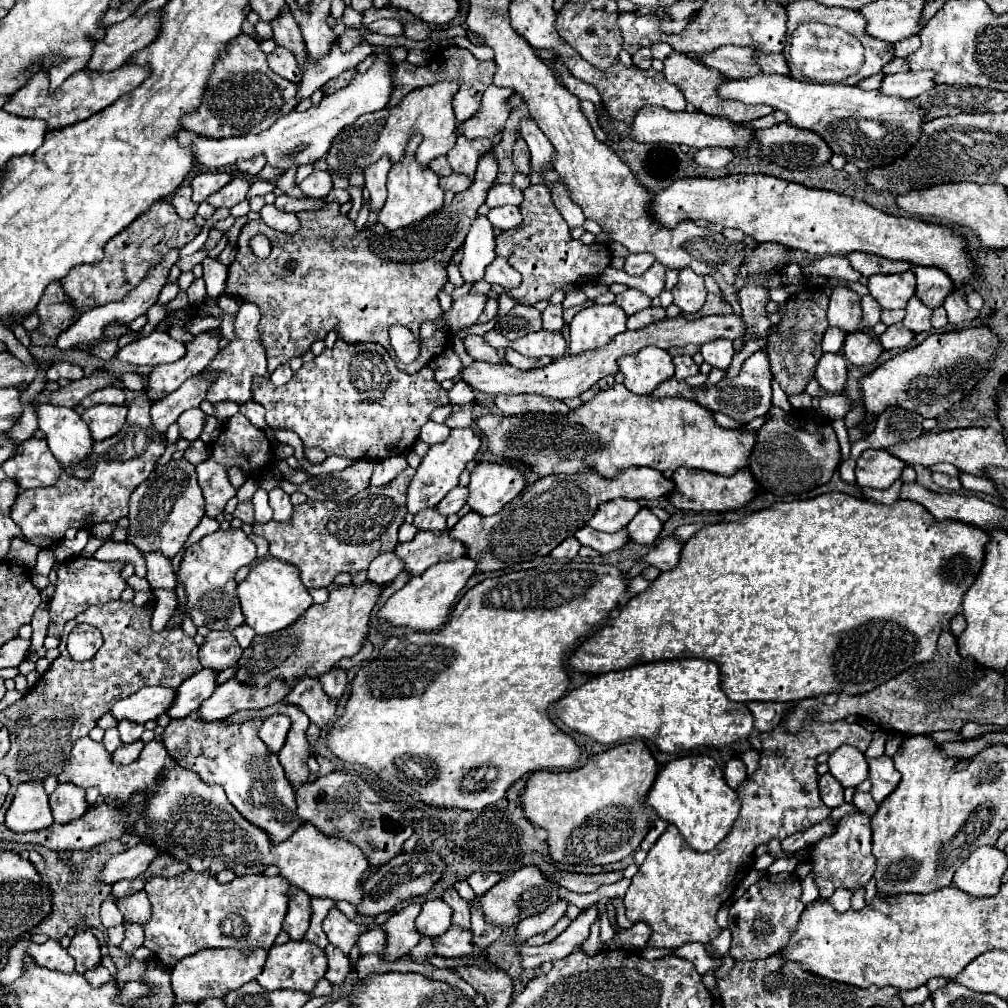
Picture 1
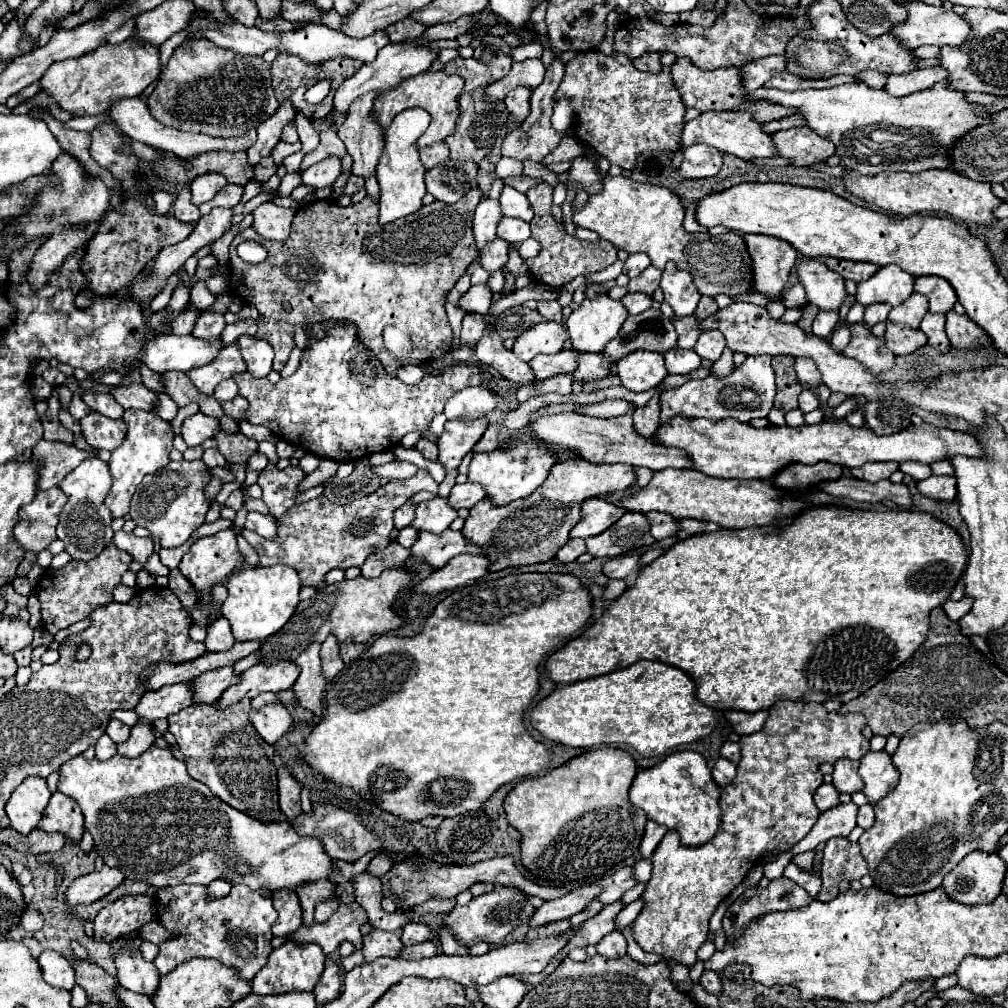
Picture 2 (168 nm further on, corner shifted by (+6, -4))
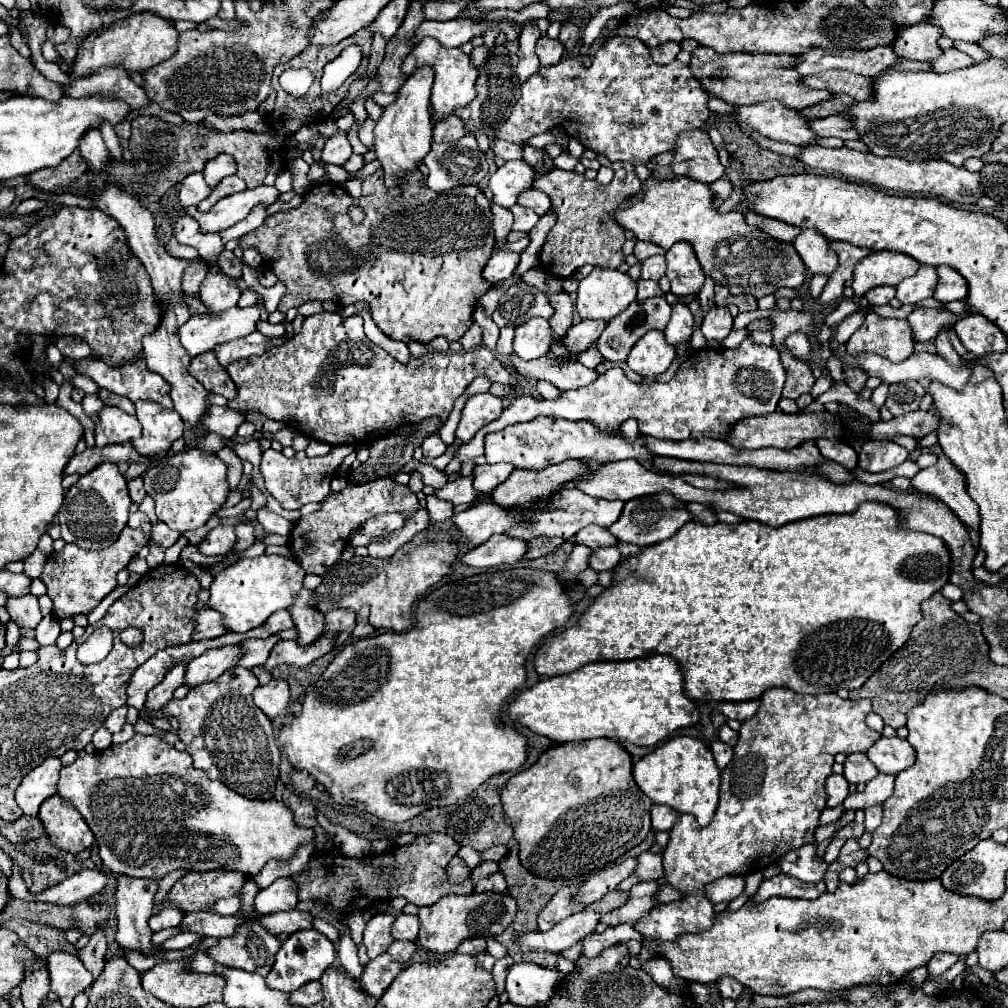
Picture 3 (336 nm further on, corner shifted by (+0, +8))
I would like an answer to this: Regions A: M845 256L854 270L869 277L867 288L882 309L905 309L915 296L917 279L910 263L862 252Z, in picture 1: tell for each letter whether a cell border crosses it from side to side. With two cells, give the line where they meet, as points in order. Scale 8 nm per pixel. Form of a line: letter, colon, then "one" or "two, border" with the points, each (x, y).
A: two, border (912, 270), (898, 273), (874, 273), (868, 276)

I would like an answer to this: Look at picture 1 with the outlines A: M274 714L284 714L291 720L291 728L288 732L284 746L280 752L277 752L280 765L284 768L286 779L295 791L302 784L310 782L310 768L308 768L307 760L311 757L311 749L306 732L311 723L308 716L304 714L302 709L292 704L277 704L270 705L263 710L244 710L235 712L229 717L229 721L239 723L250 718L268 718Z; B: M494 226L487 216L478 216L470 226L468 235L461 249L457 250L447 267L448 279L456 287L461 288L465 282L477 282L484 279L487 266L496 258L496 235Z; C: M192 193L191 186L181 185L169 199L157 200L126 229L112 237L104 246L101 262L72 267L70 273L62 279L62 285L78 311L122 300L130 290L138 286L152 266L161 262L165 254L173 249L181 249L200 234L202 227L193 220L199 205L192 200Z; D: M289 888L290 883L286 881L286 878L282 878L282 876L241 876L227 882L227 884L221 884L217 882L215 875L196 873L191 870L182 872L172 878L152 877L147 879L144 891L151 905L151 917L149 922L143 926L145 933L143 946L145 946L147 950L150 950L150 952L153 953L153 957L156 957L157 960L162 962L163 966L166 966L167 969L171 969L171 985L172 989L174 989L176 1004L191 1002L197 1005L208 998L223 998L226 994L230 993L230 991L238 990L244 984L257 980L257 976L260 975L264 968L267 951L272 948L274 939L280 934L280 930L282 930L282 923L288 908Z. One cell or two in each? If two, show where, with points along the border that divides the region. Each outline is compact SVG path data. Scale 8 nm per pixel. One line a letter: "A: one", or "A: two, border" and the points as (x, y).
A: one
B: two, border (461, 249), (462, 258), (458, 268), (461, 273), (460, 276), (465, 281)
C: two, border (169, 198), (179, 217), (192, 219)
D: two, border (266, 951), (263, 948), (249, 952), (234, 948), (205, 948), (183, 957), (170, 968)

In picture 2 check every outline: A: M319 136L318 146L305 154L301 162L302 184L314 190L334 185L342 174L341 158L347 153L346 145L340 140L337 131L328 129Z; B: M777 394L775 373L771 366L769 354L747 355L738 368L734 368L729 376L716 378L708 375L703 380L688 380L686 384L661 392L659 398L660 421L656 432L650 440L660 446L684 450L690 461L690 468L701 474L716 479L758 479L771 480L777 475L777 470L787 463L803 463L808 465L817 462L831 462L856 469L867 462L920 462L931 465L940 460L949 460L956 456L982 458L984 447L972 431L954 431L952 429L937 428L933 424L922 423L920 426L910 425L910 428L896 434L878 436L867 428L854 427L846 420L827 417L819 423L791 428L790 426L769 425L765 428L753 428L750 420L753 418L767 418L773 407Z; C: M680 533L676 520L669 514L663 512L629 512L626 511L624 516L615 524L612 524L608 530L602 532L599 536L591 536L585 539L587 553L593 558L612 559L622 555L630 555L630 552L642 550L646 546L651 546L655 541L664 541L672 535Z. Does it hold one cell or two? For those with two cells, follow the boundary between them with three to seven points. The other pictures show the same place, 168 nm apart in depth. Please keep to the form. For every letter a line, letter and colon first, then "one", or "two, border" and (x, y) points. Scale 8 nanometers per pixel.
A: two, border (340, 159), (334, 156), (326, 157), (301, 171)
B: two, border (659, 423), (676, 414), (689, 417), (708, 417), (710, 419), (730, 417), (747, 423)
C: two, border (644, 513), (643, 516), (648, 522), (648, 533), (655, 540)

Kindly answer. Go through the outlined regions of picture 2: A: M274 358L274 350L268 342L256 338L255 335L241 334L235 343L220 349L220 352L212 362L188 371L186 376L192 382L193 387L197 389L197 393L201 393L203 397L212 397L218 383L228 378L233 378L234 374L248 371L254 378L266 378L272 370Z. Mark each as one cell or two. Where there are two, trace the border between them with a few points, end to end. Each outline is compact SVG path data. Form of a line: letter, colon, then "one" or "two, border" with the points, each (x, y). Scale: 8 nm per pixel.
A: two, border (235, 343), (234, 345), (247, 370)

